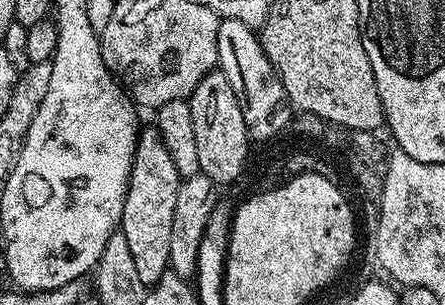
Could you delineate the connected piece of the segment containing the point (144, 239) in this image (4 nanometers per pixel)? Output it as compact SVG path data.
M148 125L145 131L143 128L136 140L136 152L118 230L126 233L126 242L130 244L138 278L145 285L157 283L169 270L170 228L173 226L174 205L177 204L180 182L174 157L170 157L170 149L166 149L160 140L158 128L154 125Z

